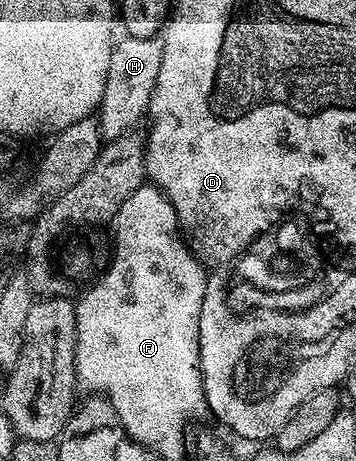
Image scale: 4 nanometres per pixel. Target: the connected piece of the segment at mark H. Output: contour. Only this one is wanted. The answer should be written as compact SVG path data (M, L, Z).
M125 36L122 39L113 44L106 87L103 88L103 99L96 117L100 135L105 142L133 132L138 127L136 125L143 122L162 63L163 42L159 38L134 39Z

